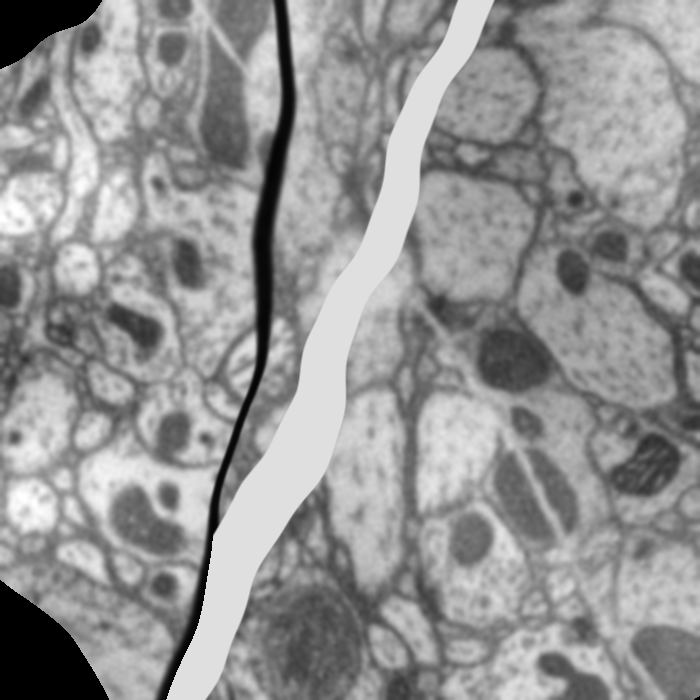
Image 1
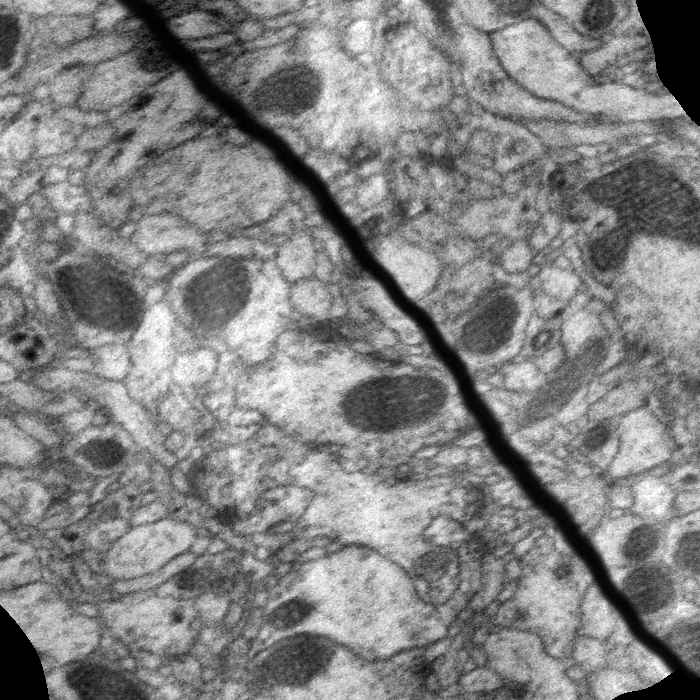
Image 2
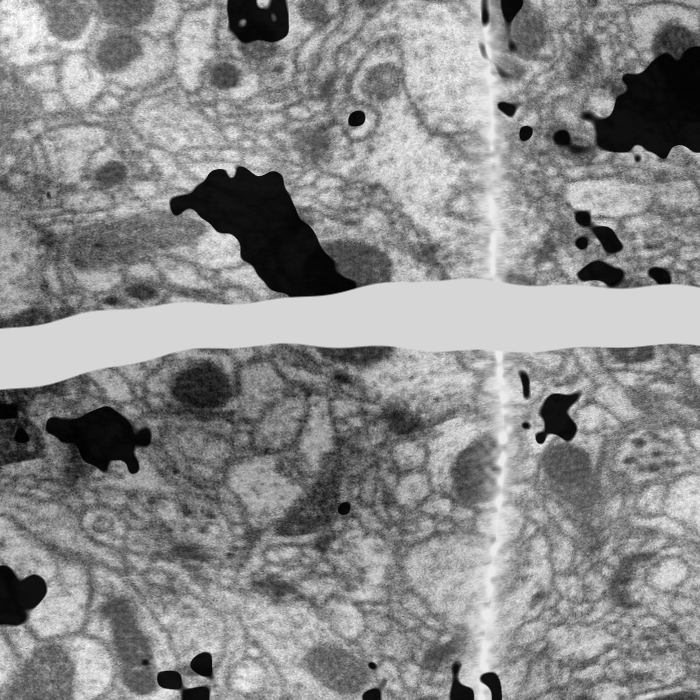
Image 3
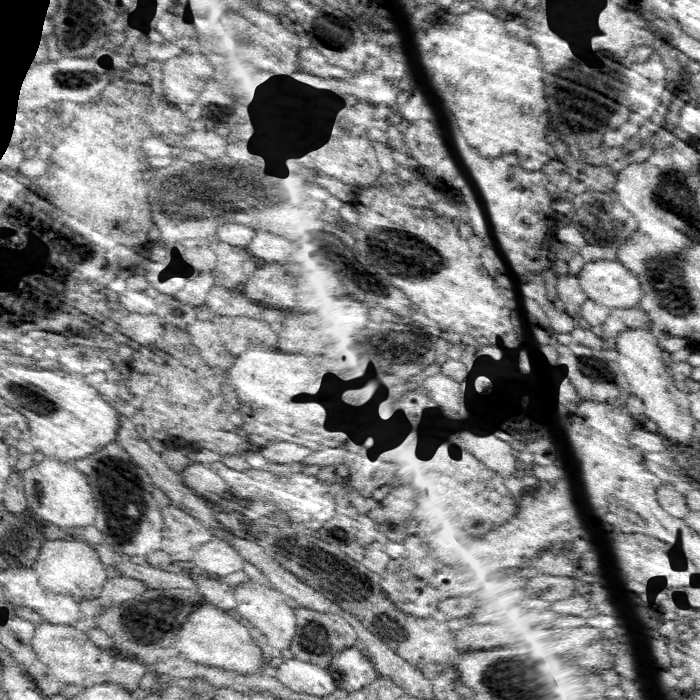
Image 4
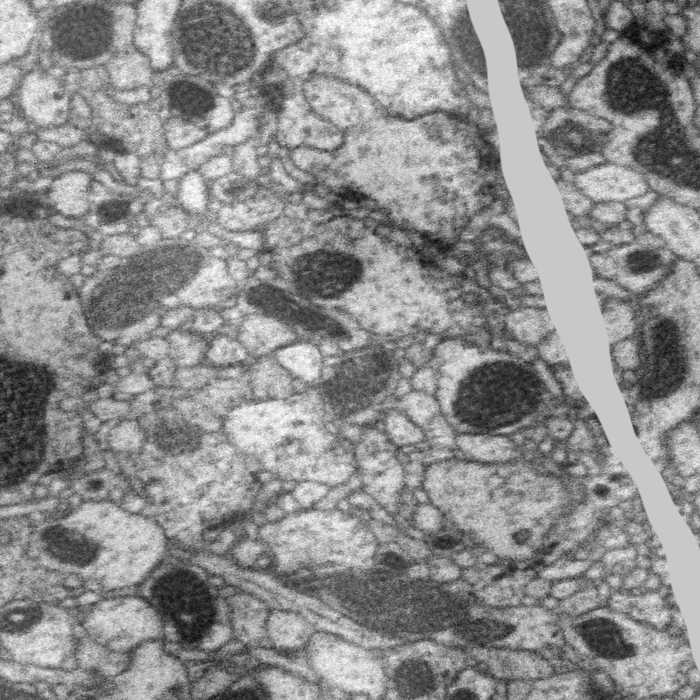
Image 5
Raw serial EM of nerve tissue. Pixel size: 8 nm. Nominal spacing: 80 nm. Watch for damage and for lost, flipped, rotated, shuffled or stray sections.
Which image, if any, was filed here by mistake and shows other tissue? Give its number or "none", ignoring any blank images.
1

